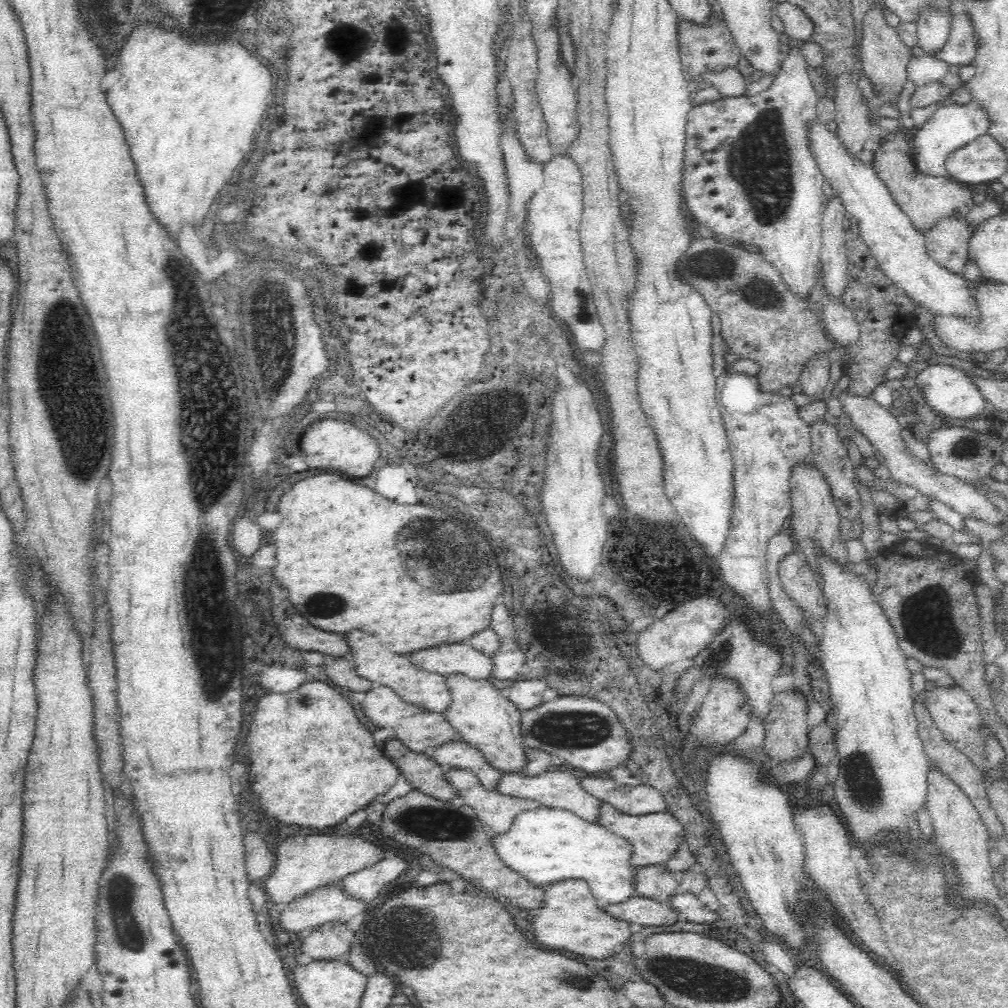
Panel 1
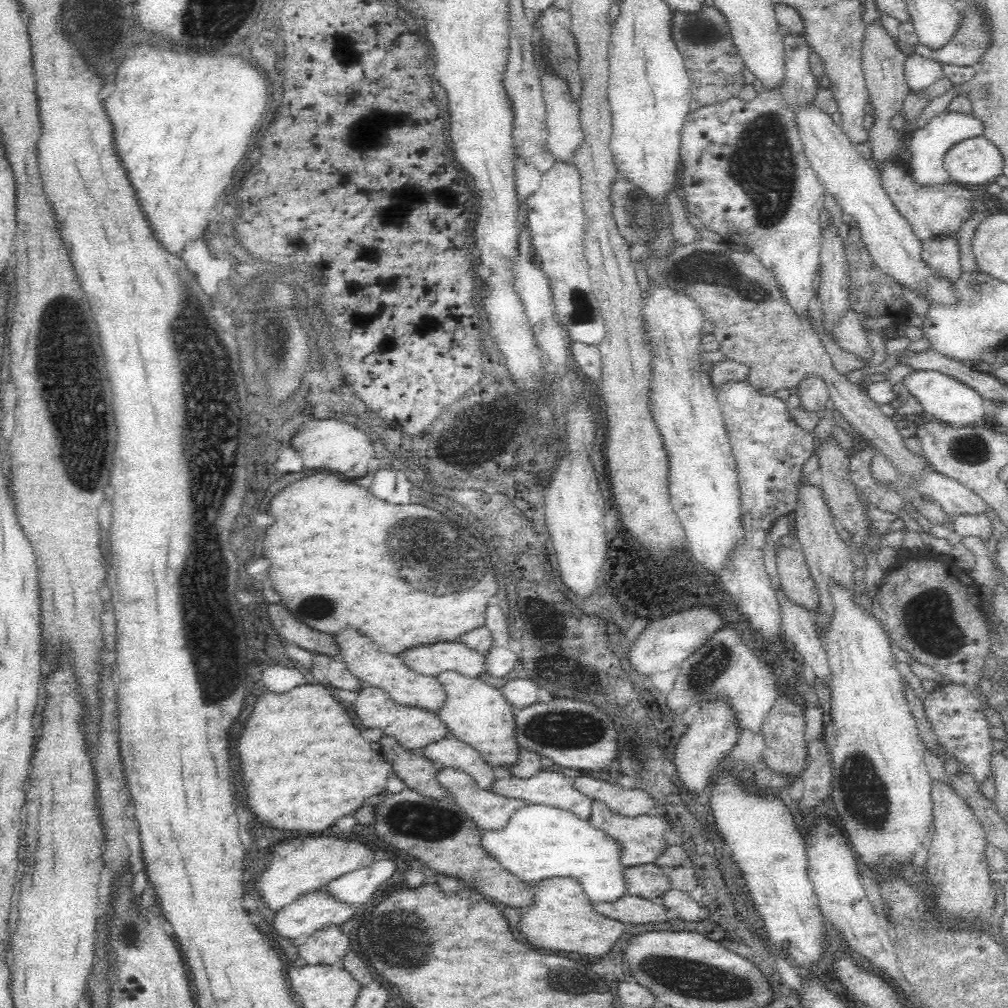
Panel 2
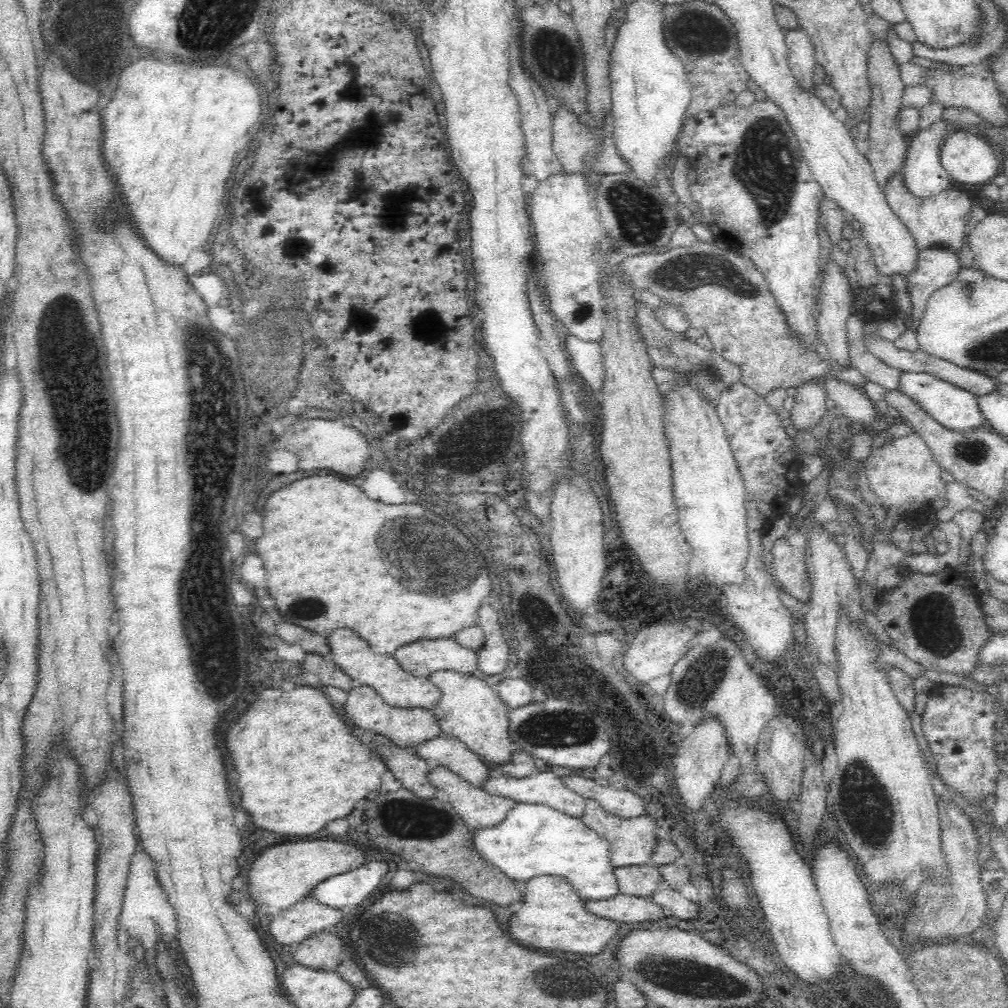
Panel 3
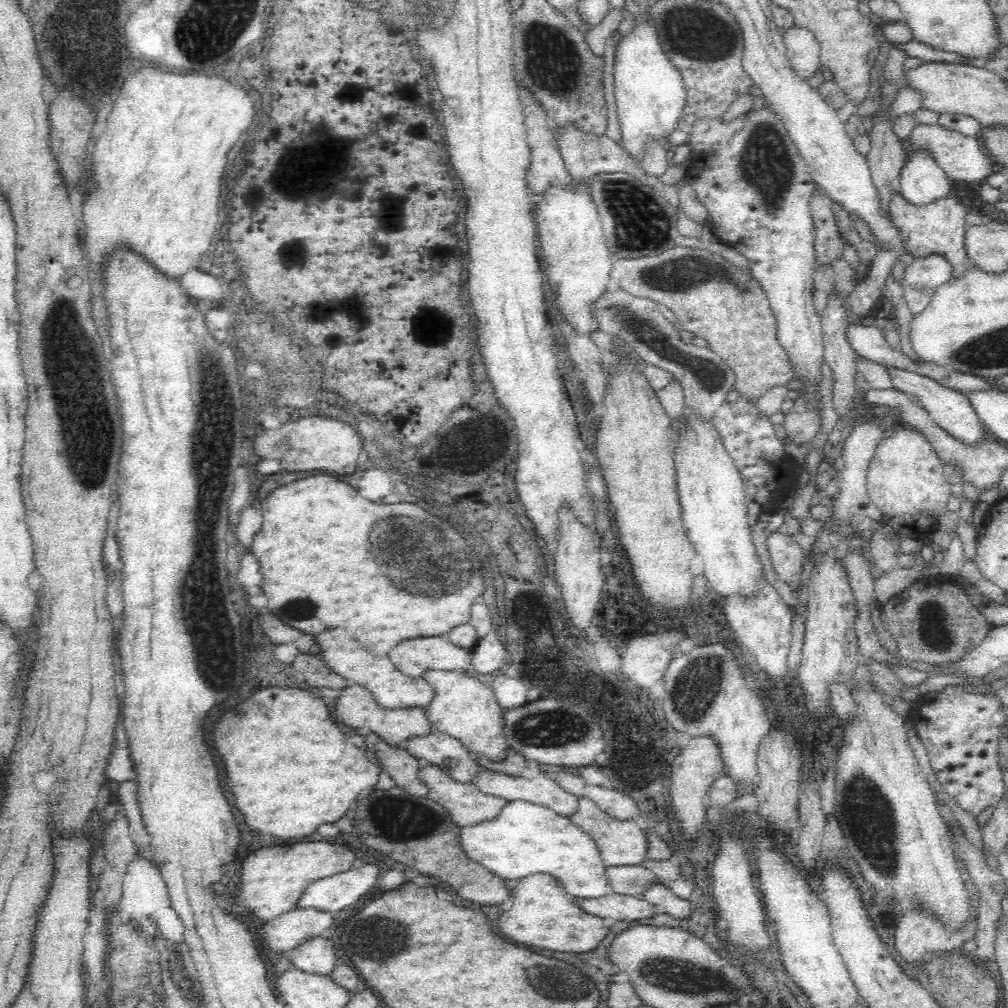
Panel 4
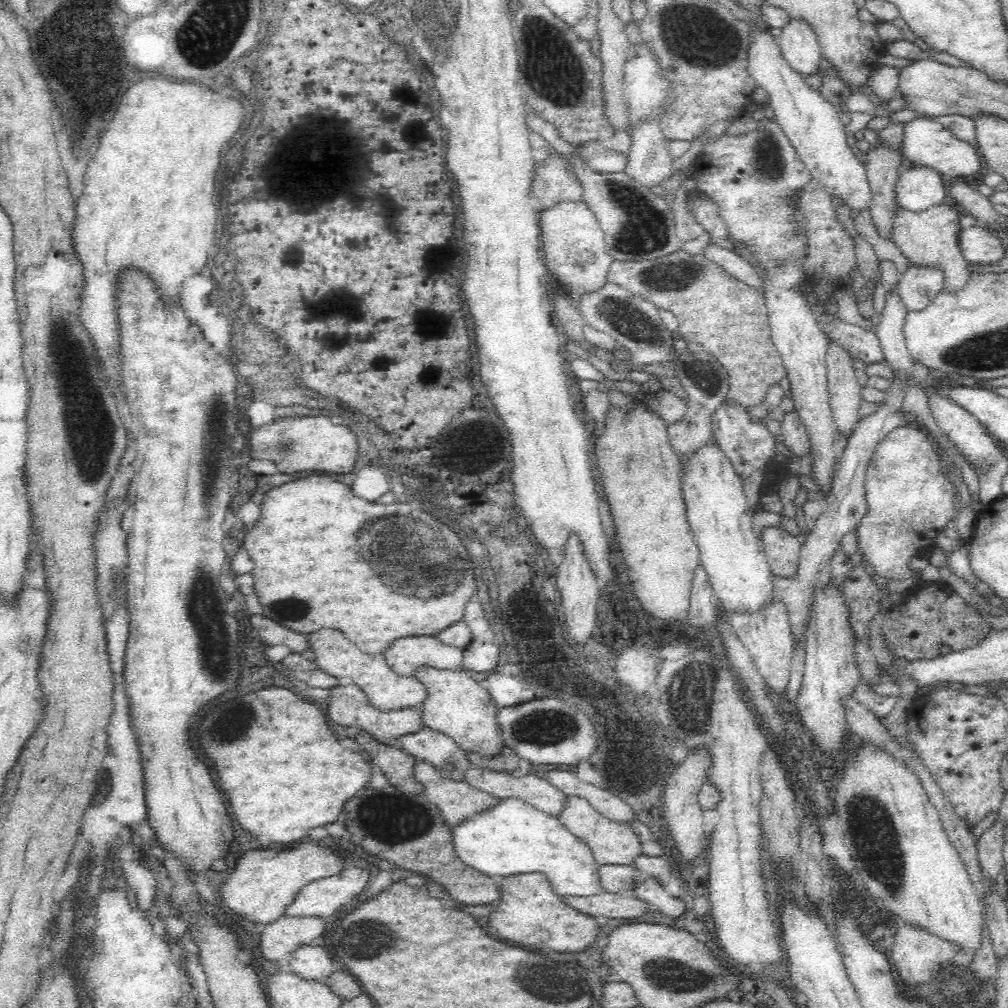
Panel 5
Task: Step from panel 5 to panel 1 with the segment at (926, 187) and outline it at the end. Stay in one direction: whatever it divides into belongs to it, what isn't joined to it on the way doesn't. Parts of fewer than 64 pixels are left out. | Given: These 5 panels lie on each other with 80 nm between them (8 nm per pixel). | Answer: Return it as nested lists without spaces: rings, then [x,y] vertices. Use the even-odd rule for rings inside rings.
[[[974,96],[966,101],[966,104],[952,104],[951,101],[942,104],[940,108],[936,108],[936,112],[928,118],[922,128],[911,130],[911,142],[918,169],[932,175],[948,176],[945,168],[947,156],[978,136],[988,134],[990,126],[989,110]]]

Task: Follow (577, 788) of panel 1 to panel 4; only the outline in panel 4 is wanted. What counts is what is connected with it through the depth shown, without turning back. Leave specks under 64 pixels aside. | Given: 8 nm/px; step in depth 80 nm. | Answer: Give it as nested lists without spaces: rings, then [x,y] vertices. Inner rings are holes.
[[[481,769],[478,778],[474,780],[473,784],[484,794],[506,798],[507,801],[520,800],[538,804],[554,810],[554,812],[561,814],[561,816],[572,817],[578,812],[578,800],[580,797],[563,789],[558,784],[558,781],[546,772],[539,772],[536,777],[529,779]]]

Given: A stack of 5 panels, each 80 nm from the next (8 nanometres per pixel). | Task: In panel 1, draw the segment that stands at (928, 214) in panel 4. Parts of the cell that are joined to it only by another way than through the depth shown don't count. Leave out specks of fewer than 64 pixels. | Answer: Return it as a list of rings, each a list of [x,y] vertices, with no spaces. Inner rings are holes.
[[[900,127],[887,132],[881,138],[878,148],[874,150],[872,167],[878,178],[882,179],[889,189],[894,201],[909,216],[914,227],[922,233],[929,229],[938,217],[951,212],[966,213],[973,205],[973,193],[964,188],[964,184],[944,175],[924,173],[916,165],[910,129]]]

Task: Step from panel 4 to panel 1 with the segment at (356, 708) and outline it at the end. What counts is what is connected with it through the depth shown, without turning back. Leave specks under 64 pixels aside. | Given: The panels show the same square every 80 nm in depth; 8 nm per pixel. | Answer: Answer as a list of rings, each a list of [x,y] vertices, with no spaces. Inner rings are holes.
[[[376,685],[366,692],[361,703],[361,709],[372,724],[376,727],[394,729],[396,738],[417,753],[423,753],[451,741],[458,742],[461,740],[460,735],[454,730],[452,723],[446,719],[444,713],[436,714],[406,702],[394,689],[384,685]]]

